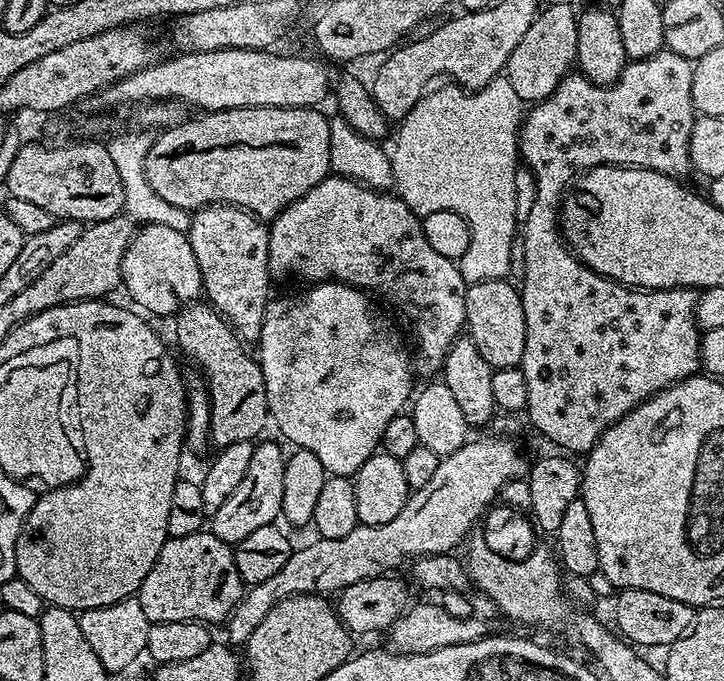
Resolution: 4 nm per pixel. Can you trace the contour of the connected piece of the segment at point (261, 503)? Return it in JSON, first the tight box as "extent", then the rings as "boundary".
{"extent":[210,443,285,546],"boundary":[[[257,443],[253,447],[250,466],[246,469],[242,482],[238,482],[234,494],[230,494],[230,498],[226,498],[226,502],[222,502],[222,506],[218,506],[218,510],[210,516],[210,530],[215,536],[222,538],[222,542],[235,546],[242,542],[242,538],[254,534],[254,530],[262,530],[262,526],[276,524],[281,519],[285,459],[285,450],[276,444]]]}

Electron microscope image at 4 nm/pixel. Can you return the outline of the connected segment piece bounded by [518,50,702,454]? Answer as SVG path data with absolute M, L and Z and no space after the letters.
M662 50L650 58L633 60L625 64L622 74L612 84L595 84L587 80L582 74L569 74L563 82L542 101L533 103L527 109L520 126L518 137L518 156L523 167L532 172L534 182L537 184L537 197L534 206L527 215L526 222L518 232L518 248L524 251L524 284L519 285L522 298L522 310L526 314L526 350L524 351L524 363L522 365L526 374L526 398L528 406L526 417L549 440L557 444L557 449L568 454L580 452L586 454L598 442L598 438L616 420L620 420L627 412L636 408L644 400L648 400L655 392L661 392L671 384L686 379L687 376L697 375L700 368L700 337L701 329L696 322L696 298L697 293L690 288L653 288L641 290L630 288L627 284L619 284L617 280L608 280L602 274L590 270L578 257L572 255L571 248L564 242L558 227L560 223L560 201L564 199L565 192L577 179L578 174L590 168L597 168L603 164L625 164L627 168L649 168L658 170L667 176L684 178L687 172L693 171L690 158L690 130L694 119L692 106L692 69L693 61L682 58L673 52Z

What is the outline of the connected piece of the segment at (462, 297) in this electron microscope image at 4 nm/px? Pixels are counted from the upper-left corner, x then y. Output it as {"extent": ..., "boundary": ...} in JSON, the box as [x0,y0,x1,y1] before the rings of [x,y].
{"extent":[268,174,468,373],"boundary":[[[329,174],[322,182],[318,182],[318,186],[314,186],[314,190],[302,194],[302,198],[298,198],[290,206],[286,206],[286,210],[279,212],[276,219],[271,221],[268,230],[268,269],[273,281],[276,282],[288,279],[308,280],[304,282],[335,282],[337,284],[347,284],[349,288],[359,288],[361,292],[371,294],[373,297],[381,296],[408,323],[408,328],[412,331],[412,340],[416,343],[414,356],[418,361],[419,371],[421,368],[424,372],[439,373],[443,369],[444,359],[450,350],[450,346],[466,328],[468,318],[466,290],[468,289],[468,285],[464,283],[459,263],[450,258],[442,258],[442,254],[437,254],[430,247],[430,242],[426,242],[426,234],[424,233],[421,217],[412,212],[410,206],[406,206],[406,202],[402,202],[399,196],[388,190],[367,188],[365,184],[359,184],[357,180],[348,180],[345,176]]]}

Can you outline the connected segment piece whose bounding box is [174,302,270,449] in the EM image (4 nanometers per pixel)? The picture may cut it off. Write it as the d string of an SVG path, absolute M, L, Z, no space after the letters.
M193 302L188 305L187 308L181 309L176 313L174 317L174 323L176 323L176 340L180 343L180 348L193 360L194 363L200 367L199 375L202 377L207 390L208 390L208 401L210 402L210 430L208 431L211 443L215 445L217 449L225 448L226 446L234 446L234 442L246 442L247 440L255 441L256 435L263 430L264 427L269 427L270 417L268 414L268 399L266 398L266 378L262 374L260 369L259 359L255 355L248 356L245 341L241 340L236 332L228 325L223 316L207 302Z

